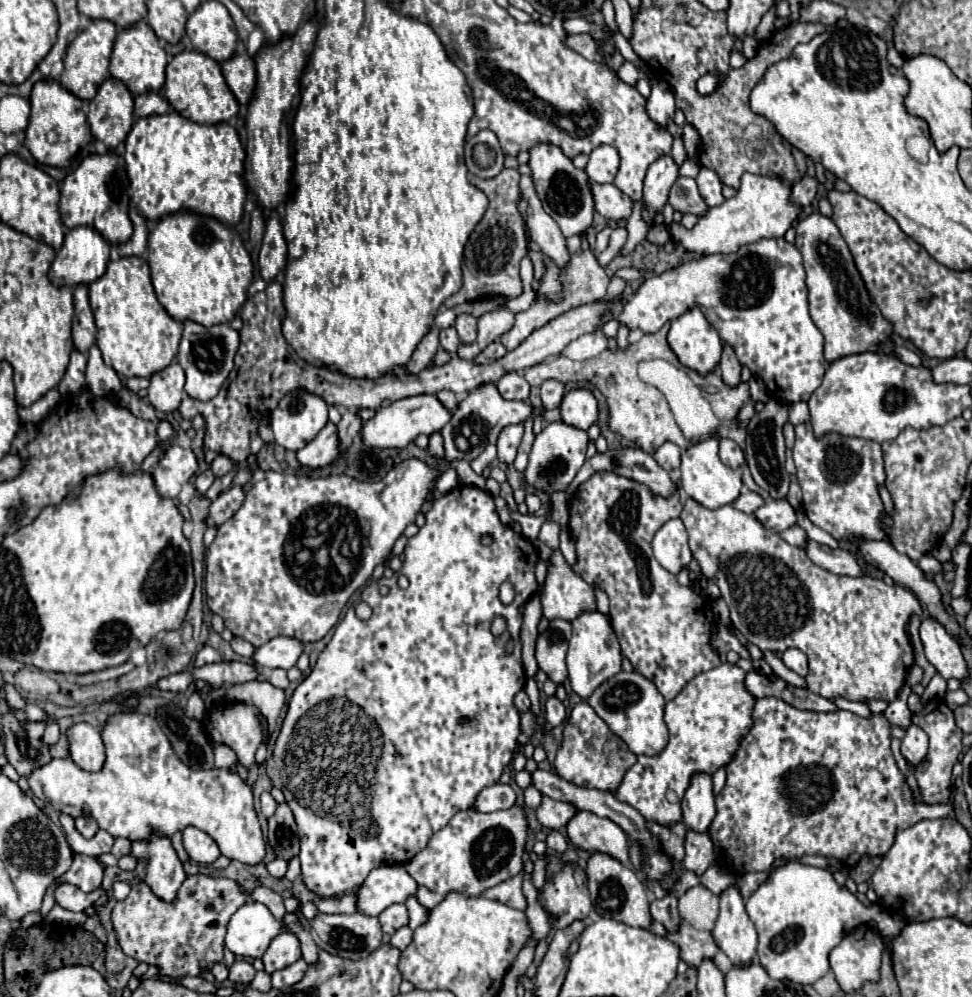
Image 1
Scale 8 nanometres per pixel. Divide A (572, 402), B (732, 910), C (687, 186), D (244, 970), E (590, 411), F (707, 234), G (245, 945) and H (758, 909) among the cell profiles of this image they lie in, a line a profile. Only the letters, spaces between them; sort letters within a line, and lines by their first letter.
A E
B
C
D
F
G
H

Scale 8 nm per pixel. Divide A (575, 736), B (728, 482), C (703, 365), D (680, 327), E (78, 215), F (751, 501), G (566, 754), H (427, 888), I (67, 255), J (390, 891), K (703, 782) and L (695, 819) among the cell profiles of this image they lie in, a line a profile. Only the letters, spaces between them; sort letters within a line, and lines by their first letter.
A G
B
C D
E
F
H
I
J
K L

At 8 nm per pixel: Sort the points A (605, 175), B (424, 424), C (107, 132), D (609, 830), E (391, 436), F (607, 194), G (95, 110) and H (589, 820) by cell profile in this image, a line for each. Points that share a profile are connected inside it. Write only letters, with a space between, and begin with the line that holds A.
A
B E
C G
D H
F

